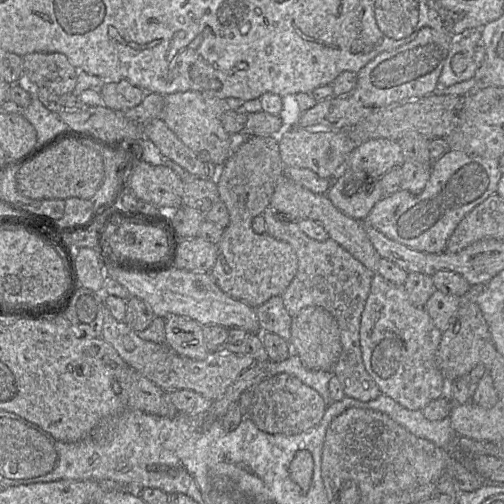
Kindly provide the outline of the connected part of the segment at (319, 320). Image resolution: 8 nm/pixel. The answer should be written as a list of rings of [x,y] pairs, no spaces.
[[[305,307],[293,317],[289,344],[292,354],[299,356],[307,368],[332,372],[342,349],[338,323],[336,319],[322,307]]]

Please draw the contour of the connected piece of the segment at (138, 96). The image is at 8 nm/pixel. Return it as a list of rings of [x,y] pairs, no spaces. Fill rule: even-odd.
[[[127,80],[103,81],[98,89],[102,104],[117,112],[124,112],[140,104],[146,92]]]

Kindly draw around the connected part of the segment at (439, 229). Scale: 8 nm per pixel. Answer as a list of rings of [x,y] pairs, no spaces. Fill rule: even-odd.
[[[448,150],[433,161],[429,179],[419,194],[399,190],[386,195],[373,206],[362,222],[411,249],[426,253],[443,252],[464,216],[496,192],[502,175],[498,160]]]

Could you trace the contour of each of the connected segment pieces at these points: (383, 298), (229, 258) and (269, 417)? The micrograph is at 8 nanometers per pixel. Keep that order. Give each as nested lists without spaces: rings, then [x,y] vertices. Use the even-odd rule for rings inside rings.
[[[374,273],[369,296],[360,323],[360,347],[364,366],[386,395],[409,410],[423,410],[432,401],[447,393],[448,381],[438,366],[437,350],[442,332],[435,327],[424,307],[414,306],[403,287],[395,285]]]
[[[250,136],[235,148],[222,167],[219,167],[216,176],[219,198],[226,205],[230,220],[217,243],[217,260],[210,273],[224,293],[255,309],[271,297],[282,295],[298,270],[297,255],[289,243],[275,239],[268,233],[256,234],[252,228],[253,219],[269,207],[276,184],[283,176],[284,167],[277,136]]]
[[[282,373],[266,378],[254,387],[253,404],[245,416],[264,432],[292,435],[317,425],[323,418],[326,407],[324,399],[315,389],[295,376]]]

